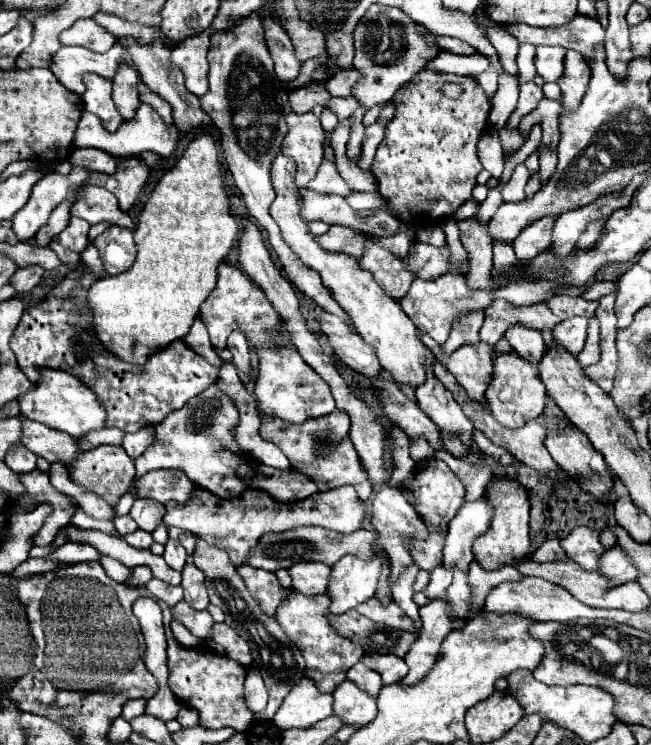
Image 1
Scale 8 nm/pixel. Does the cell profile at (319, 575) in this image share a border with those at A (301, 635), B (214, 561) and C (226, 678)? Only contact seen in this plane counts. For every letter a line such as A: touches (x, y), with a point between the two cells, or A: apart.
A: touches (307, 593)
B: apart
C: apart

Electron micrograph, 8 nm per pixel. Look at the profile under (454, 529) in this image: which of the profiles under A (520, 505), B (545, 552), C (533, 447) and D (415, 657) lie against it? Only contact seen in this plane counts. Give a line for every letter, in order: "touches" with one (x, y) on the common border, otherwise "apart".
A: touches (489, 525)
B: apart
C: apart
D: touches (459, 568)

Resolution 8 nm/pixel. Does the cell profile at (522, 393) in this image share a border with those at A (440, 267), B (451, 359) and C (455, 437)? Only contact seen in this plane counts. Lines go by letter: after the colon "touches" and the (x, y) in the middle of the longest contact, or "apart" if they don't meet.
A: apart
B: touches (489, 379)
C: apart

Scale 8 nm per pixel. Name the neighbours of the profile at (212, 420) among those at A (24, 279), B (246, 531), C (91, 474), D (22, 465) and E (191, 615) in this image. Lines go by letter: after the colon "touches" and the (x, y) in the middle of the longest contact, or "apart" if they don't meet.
A: apart
B: touches (224, 498)
C: touches (128, 486)
D: apart
E: apart

